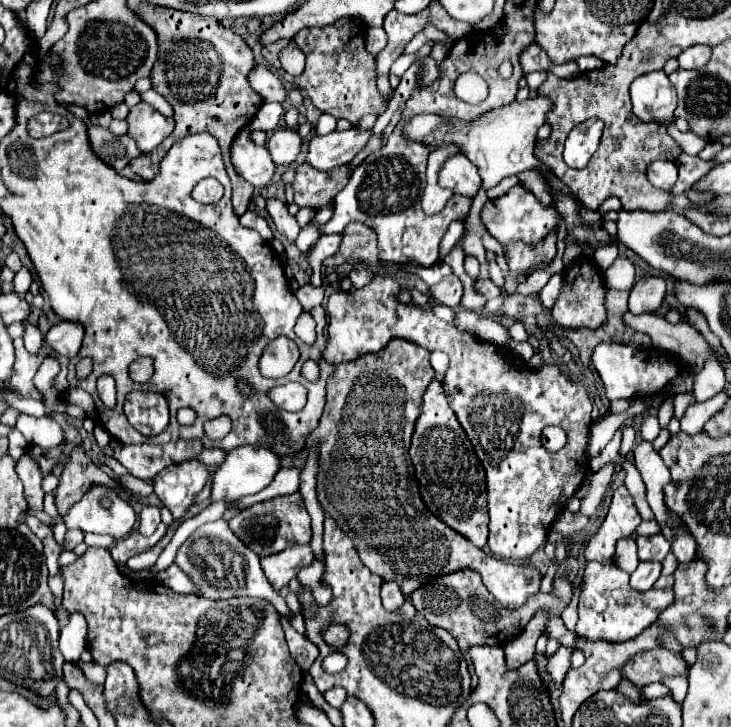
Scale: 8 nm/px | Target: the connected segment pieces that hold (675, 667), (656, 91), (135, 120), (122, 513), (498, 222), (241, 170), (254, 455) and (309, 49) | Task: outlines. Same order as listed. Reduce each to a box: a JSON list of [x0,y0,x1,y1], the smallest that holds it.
[[621,648,687,686],[631,72,677,122],[127,102,173,154],[63,486,135,538],[481,184,559,244],[231,126,275,188],[209,446,279,502],[263,18,389,126]]

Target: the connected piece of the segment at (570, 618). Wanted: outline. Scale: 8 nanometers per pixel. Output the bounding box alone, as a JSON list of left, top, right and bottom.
[561,584,581,630]

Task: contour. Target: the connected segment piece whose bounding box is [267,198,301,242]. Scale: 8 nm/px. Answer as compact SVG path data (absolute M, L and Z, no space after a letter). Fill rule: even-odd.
M269 198L269 200L267 200L267 212L269 212L275 228L277 228L281 234L285 234L285 236L289 238L289 242L295 242L295 238L297 238L297 234L299 234L301 228L299 228L299 224L297 224L295 216L289 214L287 204L281 202L281 200L277 200L277 198Z

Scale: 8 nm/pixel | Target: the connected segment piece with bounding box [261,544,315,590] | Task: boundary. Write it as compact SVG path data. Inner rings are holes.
M291 546L289 550L283 550L279 554L273 554L273 556L267 556L267 558L261 558L261 568L265 572L265 576L269 578L271 586L275 590L281 590L283 586L289 584L291 578L297 576L297 572L311 564L315 556L311 552L309 546Z

